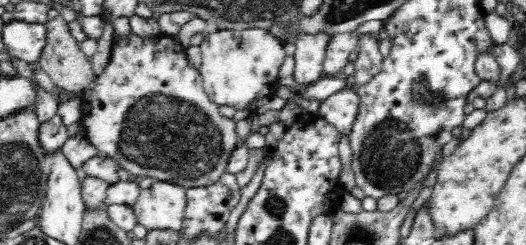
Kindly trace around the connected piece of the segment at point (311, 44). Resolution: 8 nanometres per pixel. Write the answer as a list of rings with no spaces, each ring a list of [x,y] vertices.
[[[317,31],[303,34],[295,42],[296,50],[292,60],[295,64],[294,75],[298,83],[296,91],[325,76],[323,64],[333,36],[333,33],[327,33],[327,31]]]

